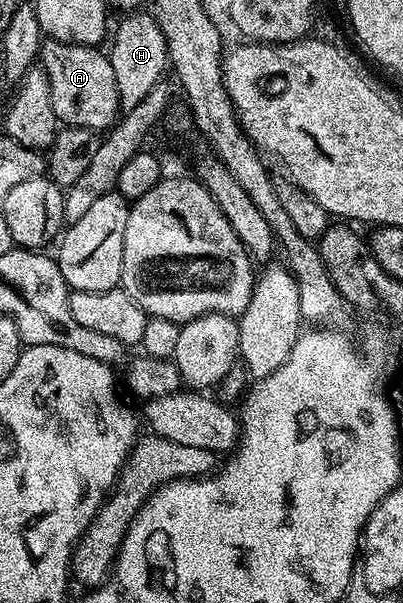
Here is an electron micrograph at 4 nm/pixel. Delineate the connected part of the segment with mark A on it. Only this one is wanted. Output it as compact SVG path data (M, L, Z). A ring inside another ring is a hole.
M47 38L40 52L40 67L50 82L54 112L59 124L86 127L95 133L109 132L120 115L116 73L112 73L110 56L98 47L81 47Z

